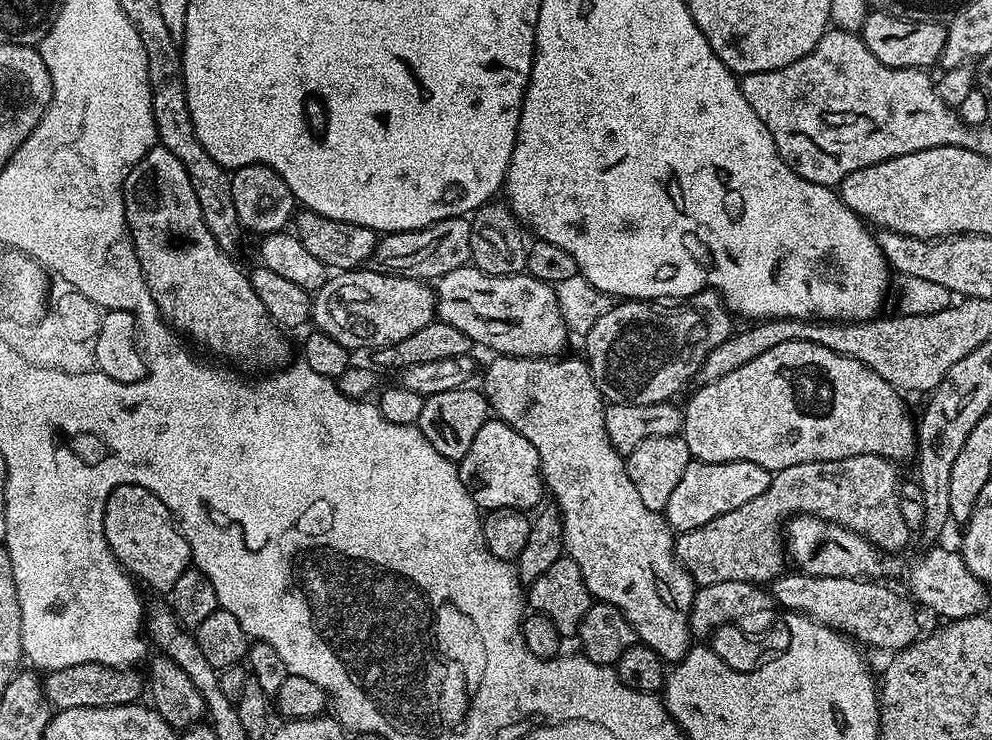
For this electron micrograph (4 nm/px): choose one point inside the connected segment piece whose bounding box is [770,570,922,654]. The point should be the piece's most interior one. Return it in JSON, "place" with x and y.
{"place":[869,612]}

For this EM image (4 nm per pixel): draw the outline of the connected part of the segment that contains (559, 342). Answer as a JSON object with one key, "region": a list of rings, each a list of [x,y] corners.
{"region":[[[475,266],[450,270],[435,281],[435,315],[466,334],[473,345],[493,348],[501,356],[559,357],[570,339],[559,309],[556,289],[527,274],[491,276]]]}

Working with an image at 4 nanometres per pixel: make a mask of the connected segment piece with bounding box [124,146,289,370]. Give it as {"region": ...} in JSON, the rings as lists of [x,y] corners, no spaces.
{"region":[[[155,146],[130,170],[124,183],[124,213],[146,286],[161,317],[181,337],[192,336],[193,342],[201,344],[206,351],[216,356],[229,356],[248,368],[272,370],[289,359],[285,333],[270,318],[270,314],[266,314],[266,306],[262,306],[258,294],[254,294],[252,281],[246,272],[232,261],[229,253],[220,249],[218,242],[214,242],[214,234],[206,230],[202,206],[194,195],[194,186],[190,186],[186,166],[182,166],[170,150]]]}

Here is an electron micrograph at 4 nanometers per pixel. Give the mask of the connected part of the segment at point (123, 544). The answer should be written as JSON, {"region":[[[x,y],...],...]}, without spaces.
{"region":[[[137,484],[118,486],[106,498],[104,544],[130,575],[161,594],[171,592],[174,582],[193,563],[190,546],[177,528],[172,511],[153,492]]]}

